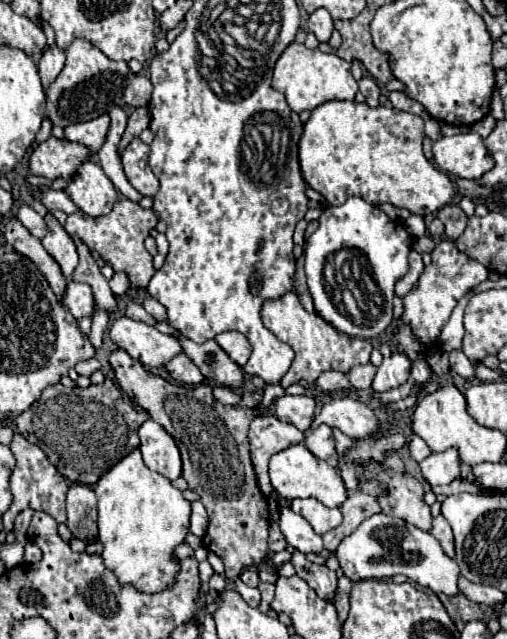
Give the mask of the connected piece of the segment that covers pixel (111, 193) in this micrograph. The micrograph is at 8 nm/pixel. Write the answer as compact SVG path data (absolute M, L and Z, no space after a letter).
M93 161L79 167L75 177L69 181L65 193L83 213L91 217L101 217L111 213L117 201L115 185L105 175L101 165Z

